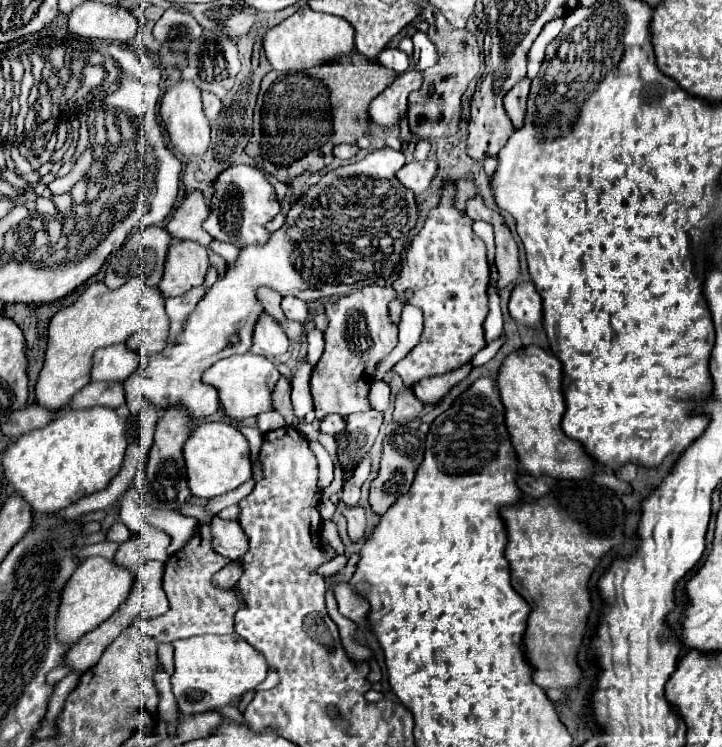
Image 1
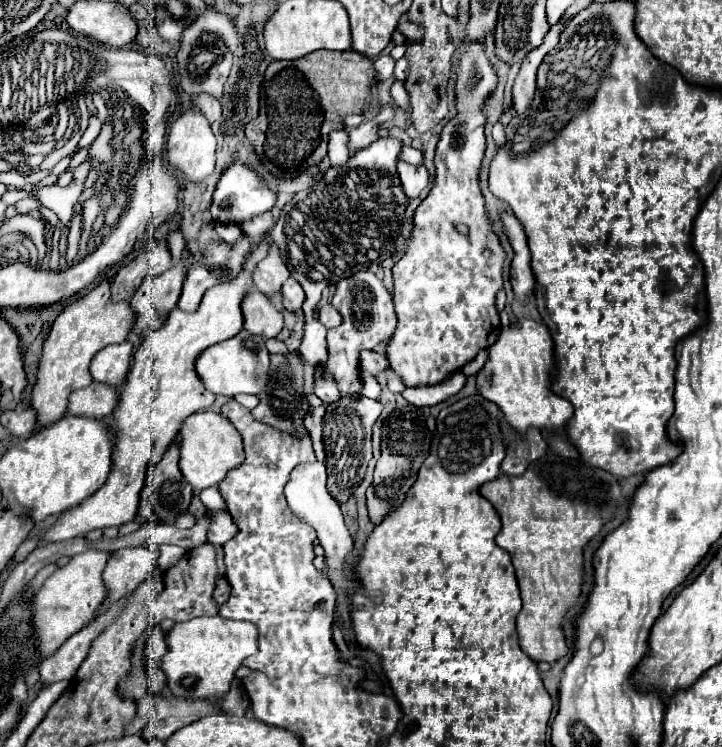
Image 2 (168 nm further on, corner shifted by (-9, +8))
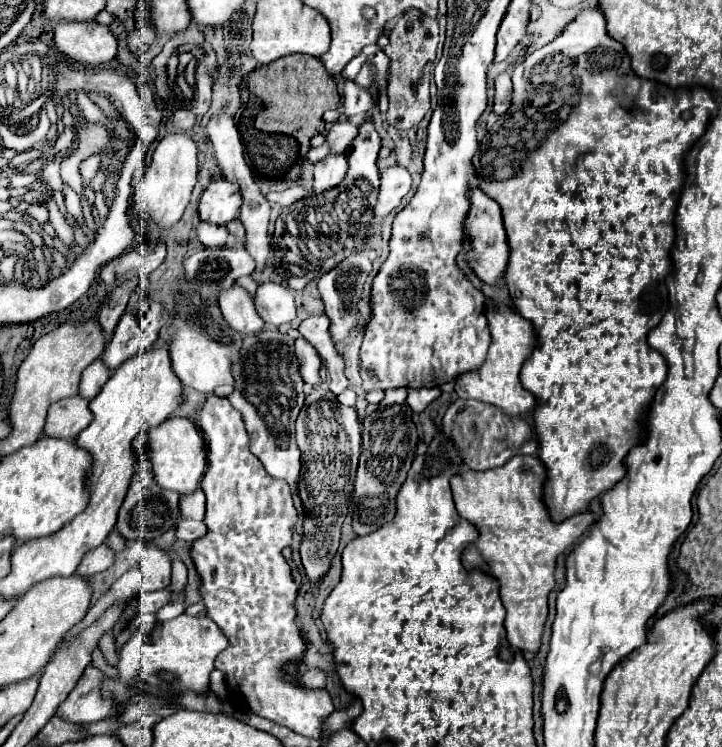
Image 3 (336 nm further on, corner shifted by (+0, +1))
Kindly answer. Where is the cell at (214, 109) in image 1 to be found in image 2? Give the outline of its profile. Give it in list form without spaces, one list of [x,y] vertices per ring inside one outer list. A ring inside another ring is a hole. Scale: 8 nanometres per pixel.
[[[199,94],[195,96],[195,108],[199,108],[209,122],[215,122],[217,118],[221,118],[221,100],[217,100],[211,94]]]

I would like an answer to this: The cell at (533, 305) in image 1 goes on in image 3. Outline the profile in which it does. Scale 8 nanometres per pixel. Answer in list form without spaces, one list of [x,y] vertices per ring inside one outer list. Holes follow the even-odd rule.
[[[478,185],[470,187],[470,209],[466,213],[464,221],[464,237],[470,241],[470,249],[464,255],[464,261],[468,267],[488,285],[494,285],[498,279],[502,279],[502,271],[506,269],[508,259],[508,243],[506,243],[506,231],[502,223],[502,213],[498,209],[498,203],[490,197],[486,197]]]

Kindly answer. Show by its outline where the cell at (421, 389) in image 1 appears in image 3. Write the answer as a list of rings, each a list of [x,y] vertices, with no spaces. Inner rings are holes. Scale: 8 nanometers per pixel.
[[[410,389],[406,403],[410,405],[412,411],[420,413],[424,411],[432,401],[440,397],[440,389]]]

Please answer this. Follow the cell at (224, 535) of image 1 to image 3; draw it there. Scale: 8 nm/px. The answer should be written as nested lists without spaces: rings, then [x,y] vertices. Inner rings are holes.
[[[180,519],[176,525],[176,537],[184,541],[194,541],[196,537],[202,537],[206,533],[204,521],[192,521],[192,519]]]

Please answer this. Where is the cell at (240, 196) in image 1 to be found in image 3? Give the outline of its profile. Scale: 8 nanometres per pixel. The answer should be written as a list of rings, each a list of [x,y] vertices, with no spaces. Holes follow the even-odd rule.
[[[222,175],[214,177],[210,185],[200,195],[198,213],[200,219],[212,225],[226,225],[238,215],[238,207],[242,205],[242,197],[238,185],[228,183]]]

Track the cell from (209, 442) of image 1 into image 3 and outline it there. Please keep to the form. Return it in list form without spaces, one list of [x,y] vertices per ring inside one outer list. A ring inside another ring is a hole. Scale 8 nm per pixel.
[[[184,417],[166,419],[162,425],[150,429],[146,433],[146,439],[144,433],[138,435],[138,439],[134,441],[134,449],[136,449],[134,455],[138,459],[136,467],[148,467],[154,481],[162,489],[170,489],[180,495],[186,495],[196,491],[198,483],[202,481],[206,469],[206,447],[192,419],[184,419]]]

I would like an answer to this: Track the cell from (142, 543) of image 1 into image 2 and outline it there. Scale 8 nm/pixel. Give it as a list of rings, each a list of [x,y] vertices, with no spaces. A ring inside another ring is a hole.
[[[155,546],[121,548],[119,552],[113,552],[103,572],[103,580],[107,588],[111,588],[111,600],[103,604],[103,612],[109,608],[113,600],[119,600],[119,596],[125,596],[127,592],[135,592],[137,586],[155,568],[157,558],[159,558],[159,550]]]

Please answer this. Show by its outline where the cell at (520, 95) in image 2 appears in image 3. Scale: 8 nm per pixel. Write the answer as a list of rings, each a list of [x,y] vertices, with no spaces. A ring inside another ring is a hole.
[[[502,73],[494,81],[494,105],[492,105],[492,111],[498,113],[498,115],[506,113],[510,109],[510,95],[512,95],[510,75]]]

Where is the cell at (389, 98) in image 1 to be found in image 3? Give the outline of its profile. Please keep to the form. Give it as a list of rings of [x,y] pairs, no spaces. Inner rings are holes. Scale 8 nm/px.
[[[328,155],[314,167],[312,195],[322,195],[340,185],[346,175],[346,155]]]

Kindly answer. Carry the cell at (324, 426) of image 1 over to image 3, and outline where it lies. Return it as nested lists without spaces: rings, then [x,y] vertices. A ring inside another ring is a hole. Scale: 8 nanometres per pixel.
[[[298,337],[294,347],[296,347],[298,361],[300,361],[300,375],[302,375],[302,379],[306,383],[310,383],[312,387],[320,385],[320,355],[318,355],[316,347],[304,337]]]

